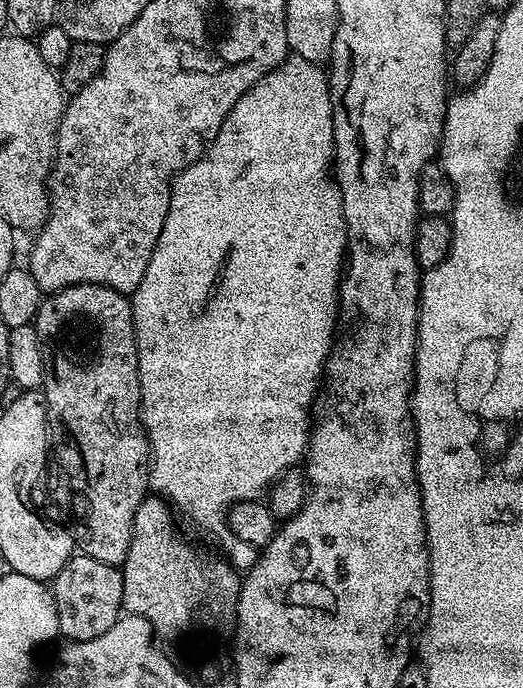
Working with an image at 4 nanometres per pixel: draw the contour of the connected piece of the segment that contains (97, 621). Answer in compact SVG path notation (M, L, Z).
M83 554L73 555L50 584L56 603L60 636L71 642L98 638L98 634L106 634L106 630L110 630L110 626L114 626L114 622L122 615L123 581L123 571L117 565L98 562L98 558Z

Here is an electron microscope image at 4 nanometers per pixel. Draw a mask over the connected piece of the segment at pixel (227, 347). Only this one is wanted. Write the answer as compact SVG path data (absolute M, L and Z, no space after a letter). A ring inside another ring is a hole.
M292 54L285 58L276 68L271 68L226 114L226 122L218 130L204 155L198 162L194 162L186 170L182 170L172 180L172 193L170 194L170 206L166 214L166 222L162 226L162 234L158 234L158 242L154 246L154 254L150 254L150 266L146 266L146 274L142 274L142 282L135 292L131 293L132 301L132 325L136 331L136 349L138 350L138 374L140 375L140 418L144 421L144 431L148 433L148 447L150 449L150 488L155 495L168 501L173 509L176 508L197 528L200 532L209 532L222 547L228 551L227 563L237 570L247 570L256 561L257 549L251 548L246 542L242 542L228 528L228 511L235 504L241 504L244 500L260 500L271 488L272 483L279 478L287 468L299 465L305 459L308 451L308 437L310 425L314 419L314 401L318 396L318 389L322 384L322 377L326 372L329 356L332 355L334 337L338 332L338 313L340 310L340 281L342 269L346 263L348 251L348 223L344 221L344 207L340 197L340 186L334 175L334 118L332 117L332 95L328 89L328 78L325 69L317 61L307 60L301 56Z

